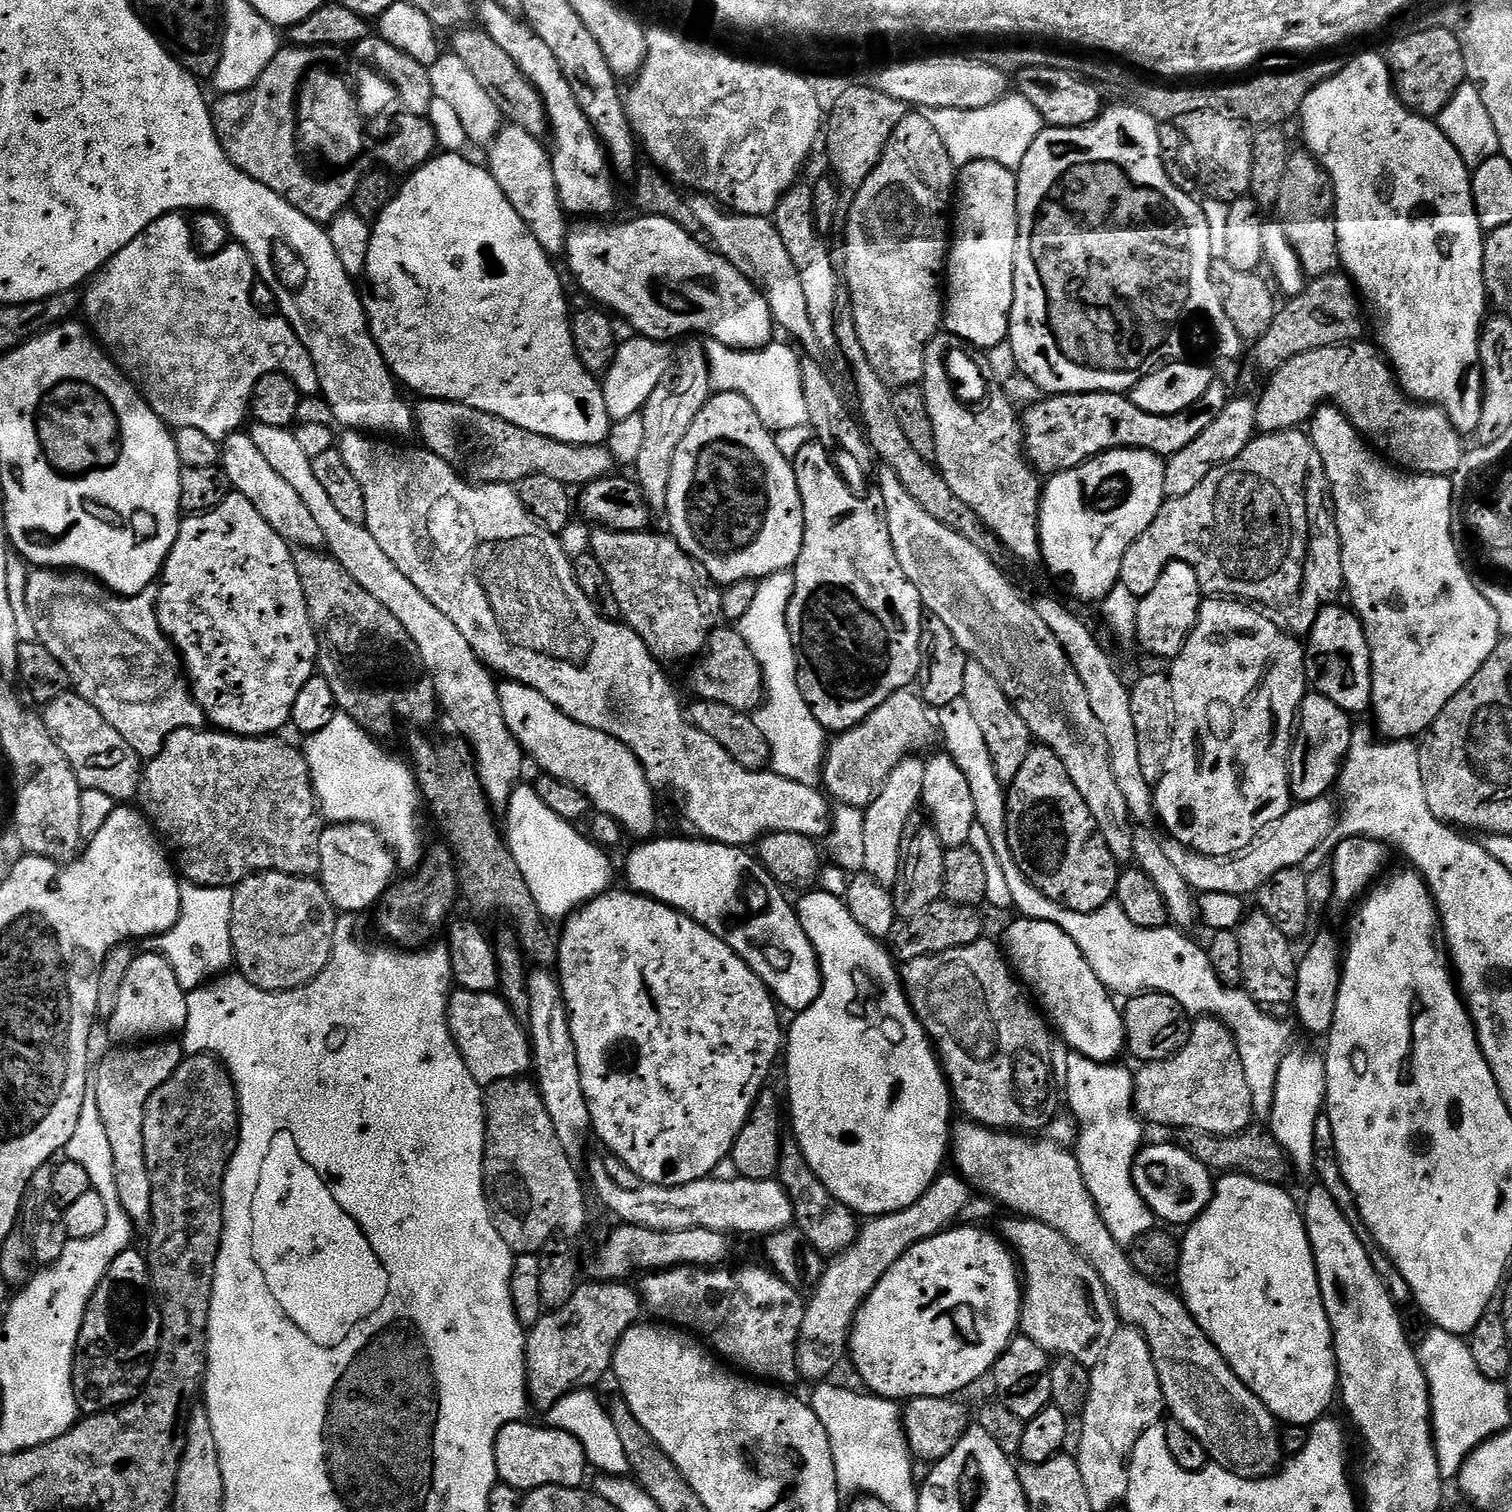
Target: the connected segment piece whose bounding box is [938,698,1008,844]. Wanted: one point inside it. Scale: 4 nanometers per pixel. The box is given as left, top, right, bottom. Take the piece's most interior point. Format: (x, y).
(966, 747)

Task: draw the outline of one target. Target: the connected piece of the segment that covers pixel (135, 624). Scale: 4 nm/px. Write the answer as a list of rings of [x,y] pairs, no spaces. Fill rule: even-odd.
[[[54,568],[32,570],[22,586],[26,590],[26,610],[30,610],[30,622],[34,622],[38,643],[62,662],[75,692],[86,698],[86,702],[130,742],[139,756],[157,756],[174,730],[205,727],[206,717],[192,696],[182,657],[158,622],[155,587],[136,596],[118,596],[83,572]]]

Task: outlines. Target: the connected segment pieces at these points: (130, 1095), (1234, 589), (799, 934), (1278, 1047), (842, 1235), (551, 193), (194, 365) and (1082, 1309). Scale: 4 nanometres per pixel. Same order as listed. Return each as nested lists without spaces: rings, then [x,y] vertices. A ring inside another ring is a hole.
[[[164,1038],[159,1042],[144,1042],[139,1046],[120,1046],[115,1049],[100,1064],[100,1069],[94,1072],[94,1087],[98,1114],[102,1114],[102,1126],[106,1126],[106,1138],[110,1142],[110,1150],[114,1154],[114,1178],[118,1186],[118,1198],[122,1202],[122,1210],[132,1219],[137,1229],[149,1227],[152,1218],[152,1187],[150,1174],[146,1170],[146,1154],[144,1153],[144,1139],[142,1138],[142,1122],[146,1102],[150,1102],[150,1094],[178,1070],[180,1063],[186,1059],[186,1052],[175,1039]]]
[[[1304,430],[1269,432],[1257,435],[1246,446],[1246,450],[1242,450],[1242,454],[1238,454],[1238,458],[1234,458],[1229,464],[1212,468],[1210,474],[1206,474],[1206,478],[1202,478],[1202,482],[1198,482],[1198,486],[1194,486],[1194,490],[1190,490],[1190,494],[1165,499],[1164,507],[1160,509],[1160,513],[1156,515],[1154,522],[1150,522],[1150,526],[1134,541],[1130,550],[1126,550],[1120,567],[1119,583],[1124,584],[1126,590],[1130,590],[1130,594],[1134,594],[1138,598],[1150,594],[1150,590],[1154,590],[1154,582],[1158,582],[1164,567],[1175,560],[1186,562],[1186,566],[1192,568],[1194,574],[1197,575],[1201,593],[1212,598],[1235,598],[1241,602],[1251,602],[1253,605],[1263,606],[1265,609],[1273,608],[1273,610],[1268,610],[1273,613],[1280,612],[1281,617],[1279,616],[1279,619],[1289,633],[1300,638],[1307,637],[1308,631],[1314,626],[1321,610],[1335,605],[1339,601],[1336,599],[1342,596],[1345,591],[1342,550],[1340,549],[1336,514],[1332,507],[1332,498],[1328,490],[1328,479],[1324,473],[1322,458],[1318,454],[1318,450],[1312,445],[1311,435]]]
[[[656,840],[640,842],[628,856],[624,872],[628,875],[627,887],[652,900],[670,906],[682,916],[696,920],[710,934],[722,938],[762,978],[762,982],[778,1001],[781,1009],[789,1008],[792,1014],[806,1011],[820,997],[820,962],[796,916],[793,901],[784,897],[785,889],[777,884],[751,851],[743,847],[731,848],[729,844],[713,844],[710,840]]]
[[[1224,988],[1220,991],[1220,1020],[1232,1031],[1236,1049],[1246,1074],[1246,1086],[1250,1086],[1250,1102],[1257,1117],[1271,1117],[1274,1102],[1274,1086],[1278,1078],[1278,1066],[1290,1047],[1292,1032],[1280,1020],[1271,1016],[1271,1011],[1257,1004],[1247,992],[1240,988]]]
[[[788,1138],[788,1141],[781,1143],[778,1148],[778,1159],[775,1161],[776,1172],[784,1193],[788,1195],[792,1204],[792,1215],[795,1227],[801,1237],[806,1241],[807,1247],[816,1252],[821,1252],[827,1258],[835,1258],[841,1252],[852,1247],[858,1235],[857,1213],[848,1208],[810,1170],[806,1158],[800,1152],[795,1139]],[[780,1156],[780,1161],[779,1160]],[[812,1247],[812,1248],[811,1248]]]
[[[516,124],[501,127],[500,133],[487,149],[487,167],[492,177],[498,182],[502,194],[518,210],[522,222],[528,225],[532,237],[542,246],[549,257],[559,257],[564,251],[564,243],[568,240],[569,221],[566,219],[564,207],[560,205],[558,190],[554,182],[552,157],[549,149],[540,145],[541,141]]]
[[[169,214],[158,218],[134,242],[130,242],[125,248],[109,260],[87,285],[88,293],[82,296],[82,312],[88,315],[87,323],[94,333],[95,339],[99,341],[105,352],[116,362],[116,367],[132,381],[140,390],[146,403],[158,414],[158,418],[173,429],[189,428],[190,430],[202,430],[202,434],[209,436],[211,440],[223,442],[232,432],[241,431],[240,424],[250,412],[250,401],[252,399],[252,386],[254,375],[252,376],[252,356],[256,359],[256,364],[264,372],[280,372],[288,376],[296,384],[296,389],[300,391],[301,397],[315,396],[320,392],[320,379],[318,370],[306,350],[306,346],[296,336],[296,332],[287,320],[276,314],[265,314],[257,310],[252,304],[252,286],[257,279],[256,267],[252,265],[250,254],[239,244],[232,242],[228,247],[223,248],[216,256],[205,256],[192,247],[192,229],[189,221],[180,214]]]
[[[1008,1219],[1012,1220],[1002,1221],[998,1232],[1018,1257],[1022,1273],[1019,1331],[1053,1357],[1069,1356],[1085,1366],[1097,1364],[1100,1351],[1110,1344],[1118,1327],[1106,1286],[1058,1230],[1037,1220]]]

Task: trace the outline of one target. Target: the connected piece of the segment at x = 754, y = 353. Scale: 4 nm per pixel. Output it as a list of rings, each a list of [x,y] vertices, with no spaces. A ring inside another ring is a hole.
[[[769,346],[763,350],[737,350],[734,354],[734,366],[738,368],[736,378],[742,378],[736,393],[745,396],[750,406],[754,406],[765,428],[778,433],[808,424],[806,394],[802,386],[802,360],[796,356],[787,360],[776,346]]]

